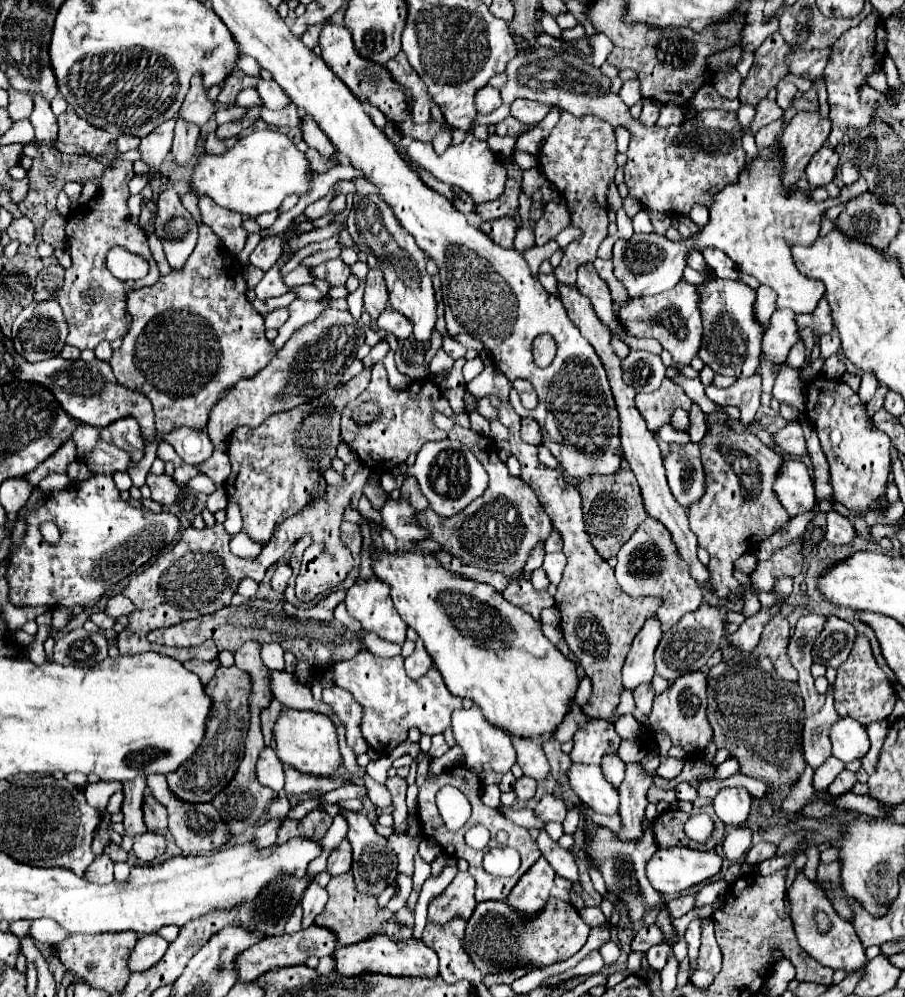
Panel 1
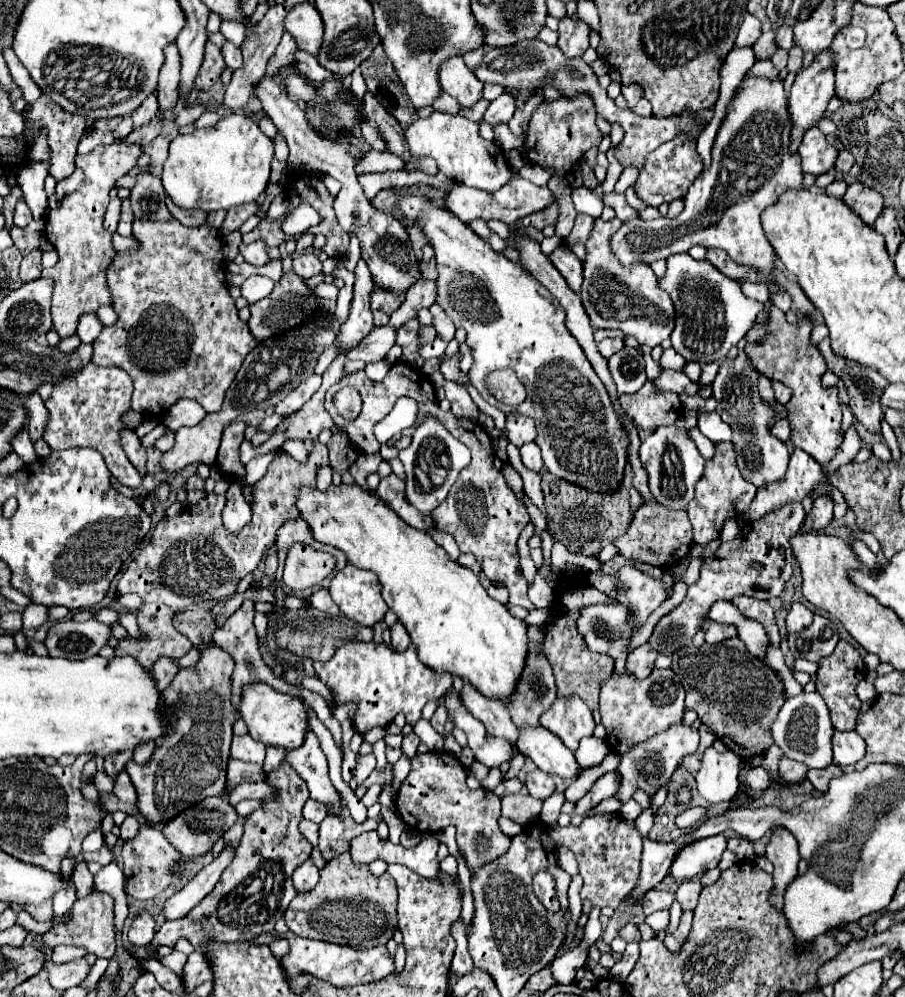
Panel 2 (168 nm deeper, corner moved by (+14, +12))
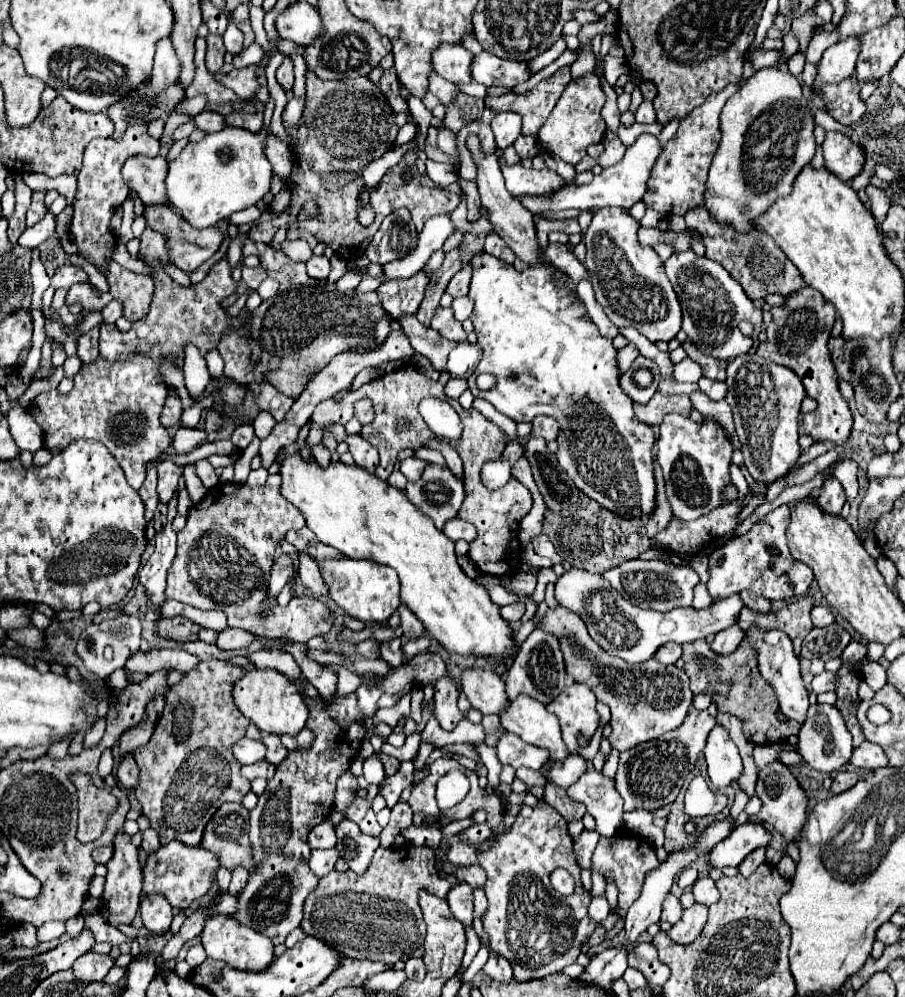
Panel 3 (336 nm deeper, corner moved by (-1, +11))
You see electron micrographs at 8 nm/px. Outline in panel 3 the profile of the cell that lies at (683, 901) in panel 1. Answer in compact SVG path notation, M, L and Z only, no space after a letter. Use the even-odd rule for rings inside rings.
M669 894L669 896L665 898L665 902L663 902L663 912L661 912L661 920L667 920L667 922L675 924L675 922L679 922L681 914L683 914L683 906L681 906L679 898L677 898L675 894Z

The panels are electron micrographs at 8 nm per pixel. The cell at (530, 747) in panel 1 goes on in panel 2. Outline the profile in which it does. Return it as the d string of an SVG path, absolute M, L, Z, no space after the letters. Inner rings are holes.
M464 683L462 691L460 691L460 699L462 699L464 707L476 719L480 719L486 725L490 735L504 737L504 739L512 741L512 745L516 743L518 727L508 717L508 707L504 705L502 699L498 699L498 697L486 697L480 691L476 691L470 683Z

